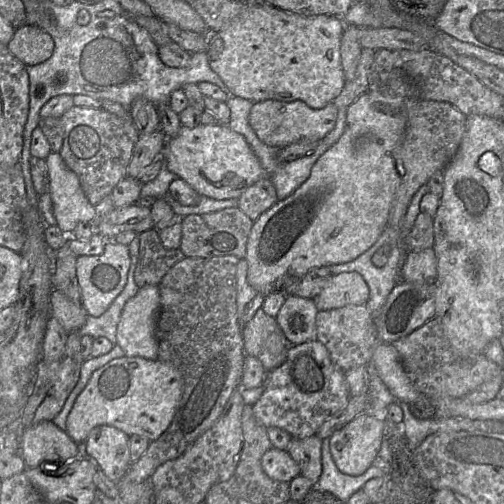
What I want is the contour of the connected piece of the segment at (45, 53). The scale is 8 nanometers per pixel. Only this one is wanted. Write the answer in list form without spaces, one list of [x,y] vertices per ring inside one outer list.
[[[35,25],[16,28],[13,38],[7,44],[9,51],[26,66],[48,60],[55,47],[52,36]]]

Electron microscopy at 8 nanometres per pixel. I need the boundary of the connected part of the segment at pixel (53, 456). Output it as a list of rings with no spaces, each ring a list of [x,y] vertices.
[[[52,421],[21,429],[20,456],[27,468],[44,462],[65,463],[80,458],[79,446]]]

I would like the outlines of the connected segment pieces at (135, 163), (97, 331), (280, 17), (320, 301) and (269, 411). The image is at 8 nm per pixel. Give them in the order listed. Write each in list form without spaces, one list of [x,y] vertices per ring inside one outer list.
[[[162,130],[152,133],[139,132],[127,174],[139,180],[140,171],[150,165],[156,158],[161,158],[166,139],[167,137]]]
[[[135,238],[128,246],[131,264],[127,282],[122,292],[114,299],[109,308],[100,316],[88,315],[83,327],[79,330],[80,336],[89,335],[93,339],[107,338],[113,345],[117,344],[117,326],[125,304],[133,298],[140,288],[134,280],[134,273],[138,263],[139,238]]]
[[[262,2],[236,16],[220,31],[210,32],[206,54],[211,69],[219,75],[231,95],[253,103],[301,100],[313,109],[322,109],[335,100],[346,83],[340,54],[345,26],[343,18],[339,16],[305,16]]]
[[[342,272],[332,276],[313,299],[318,311],[366,304],[370,290],[365,279],[357,272]]]
[[[319,340],[291,345],[285,361],[266,373],[262,389],[260,398],[251,406],[255,418],[267,429],[283,429],[293,438],[315,436],[321,425],[343,409],[351,397],[345,372],[332,361],[328,349]]]

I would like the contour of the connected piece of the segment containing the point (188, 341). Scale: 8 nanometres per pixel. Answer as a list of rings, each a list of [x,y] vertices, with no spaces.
[[[232,255],[211,258],[185,257],[167,272],[157,286],[160,293],[160,308],[154,334],[158,343],[158,359],[172,364],[179,371],[184,388],[179,408],[167,430],[156,440],[150,441],[140,459],[131,463],[128,479],[133,482],[150,480],[157,467],[183,455],[215,424],[233,391],[241,385],[246,354],[237,315],[236,272],[239,260]]]

